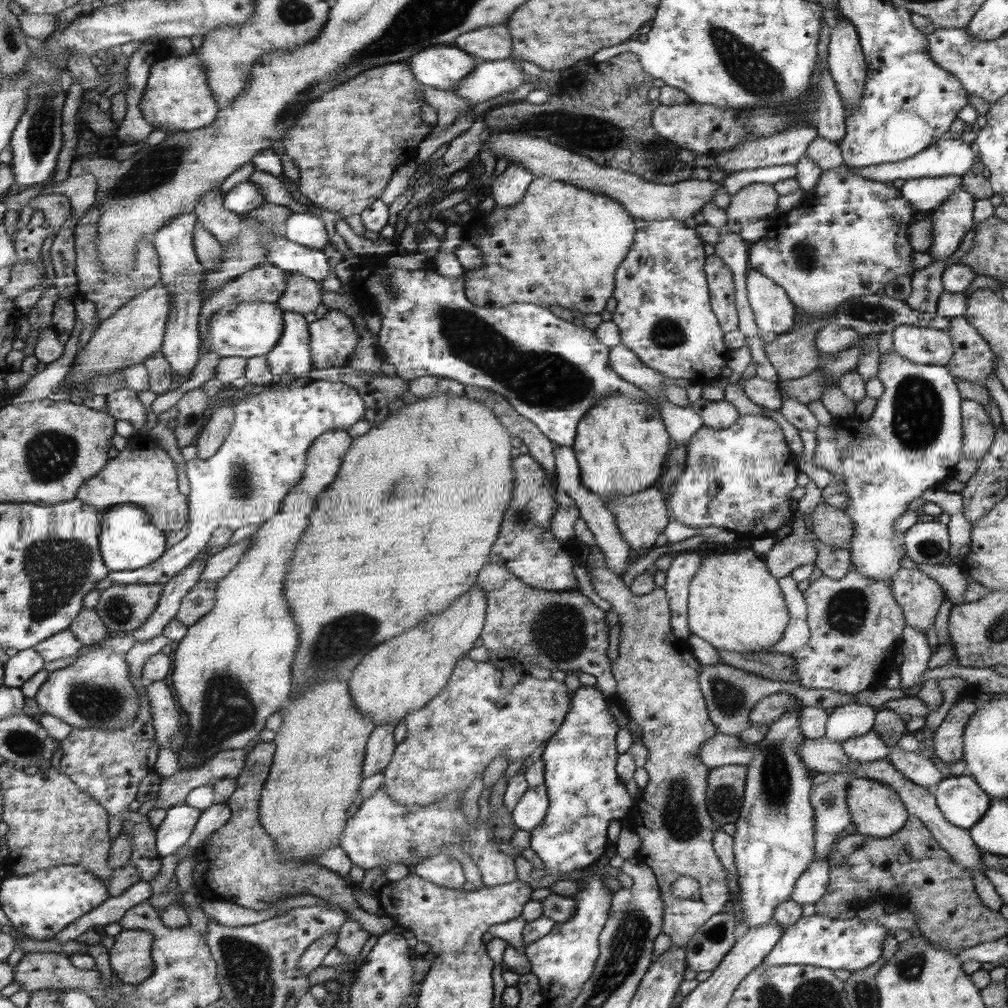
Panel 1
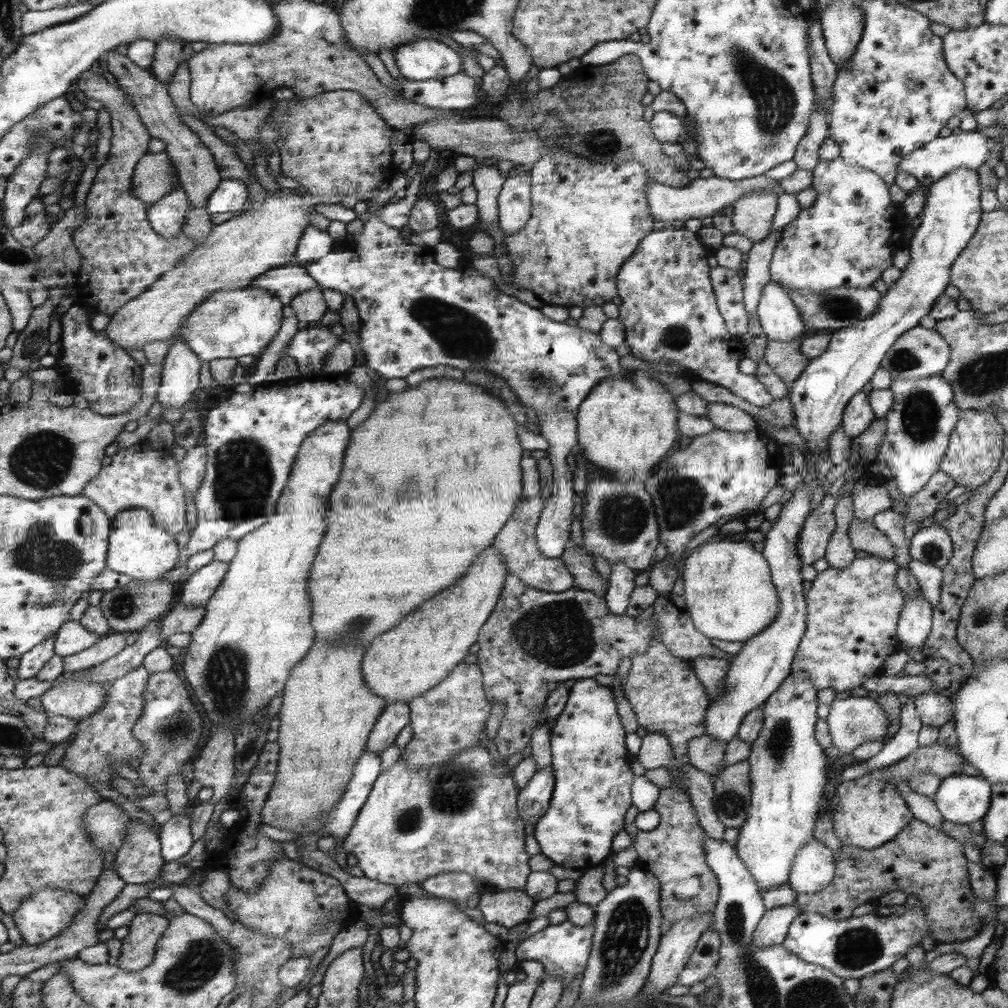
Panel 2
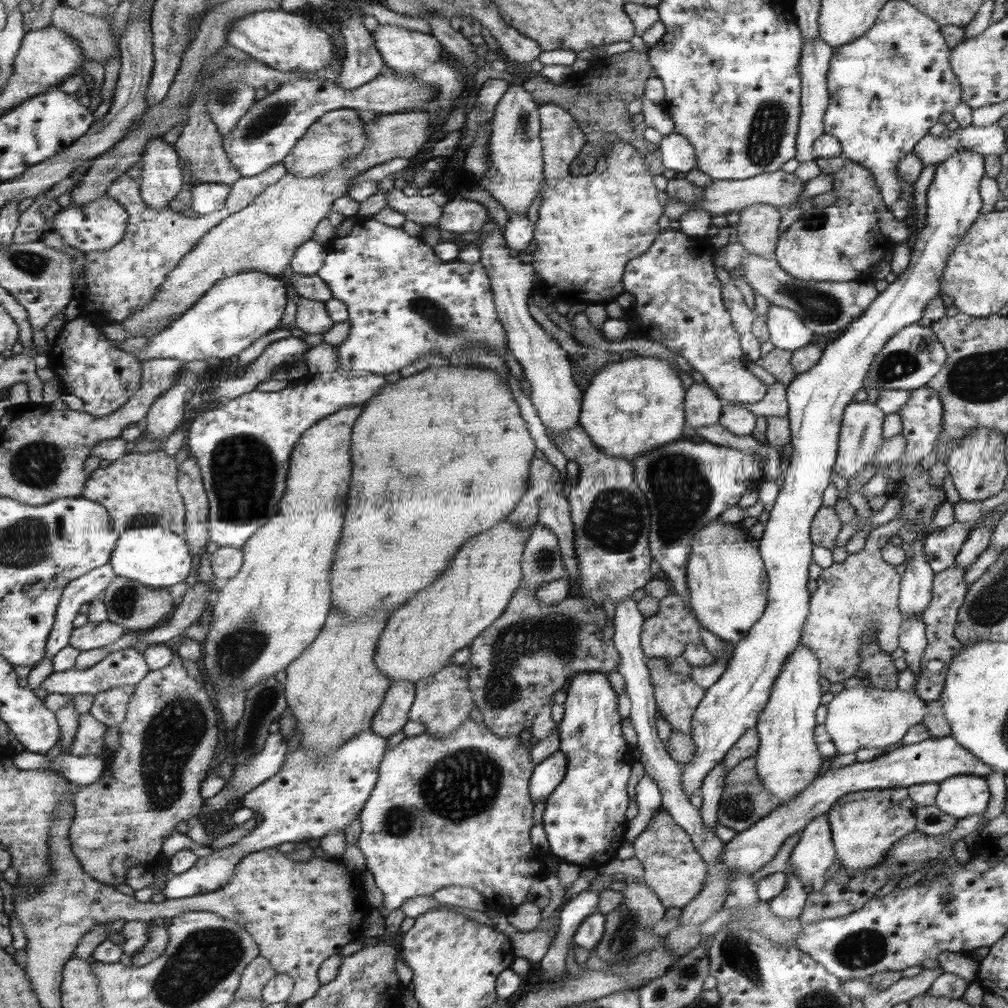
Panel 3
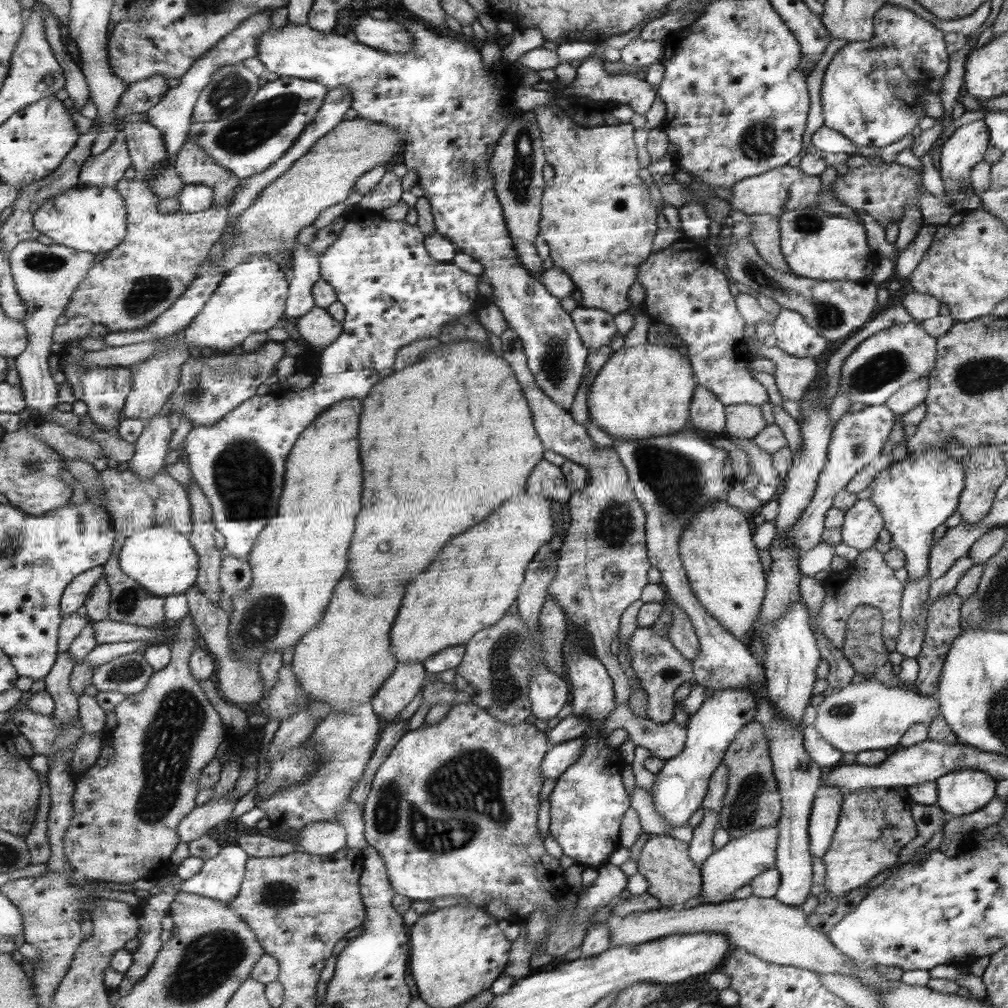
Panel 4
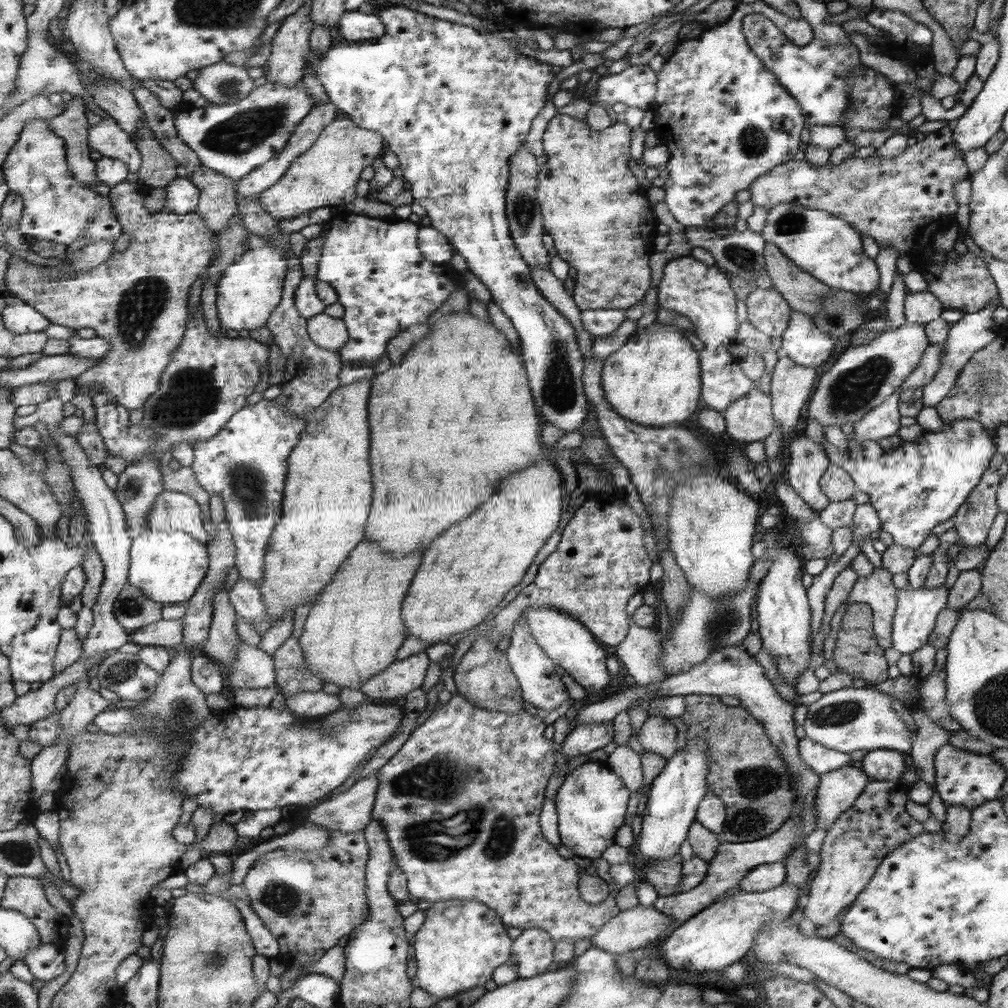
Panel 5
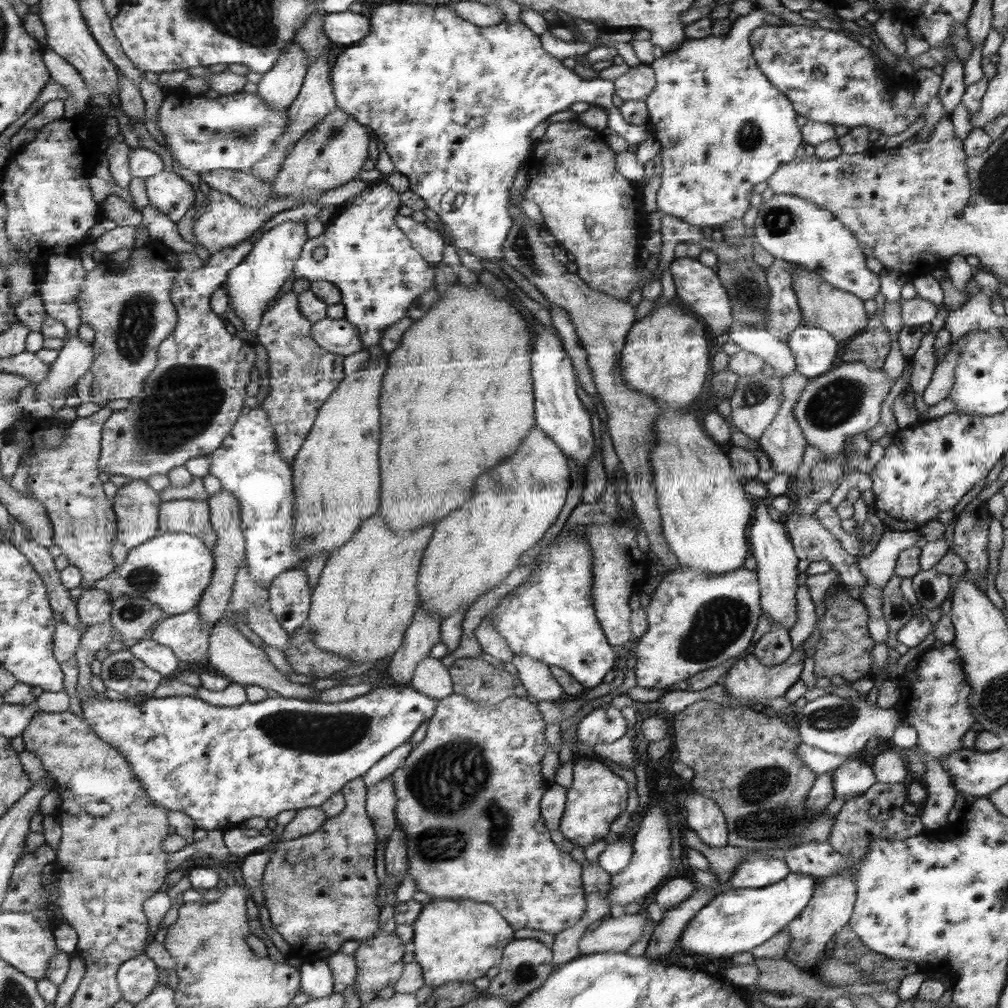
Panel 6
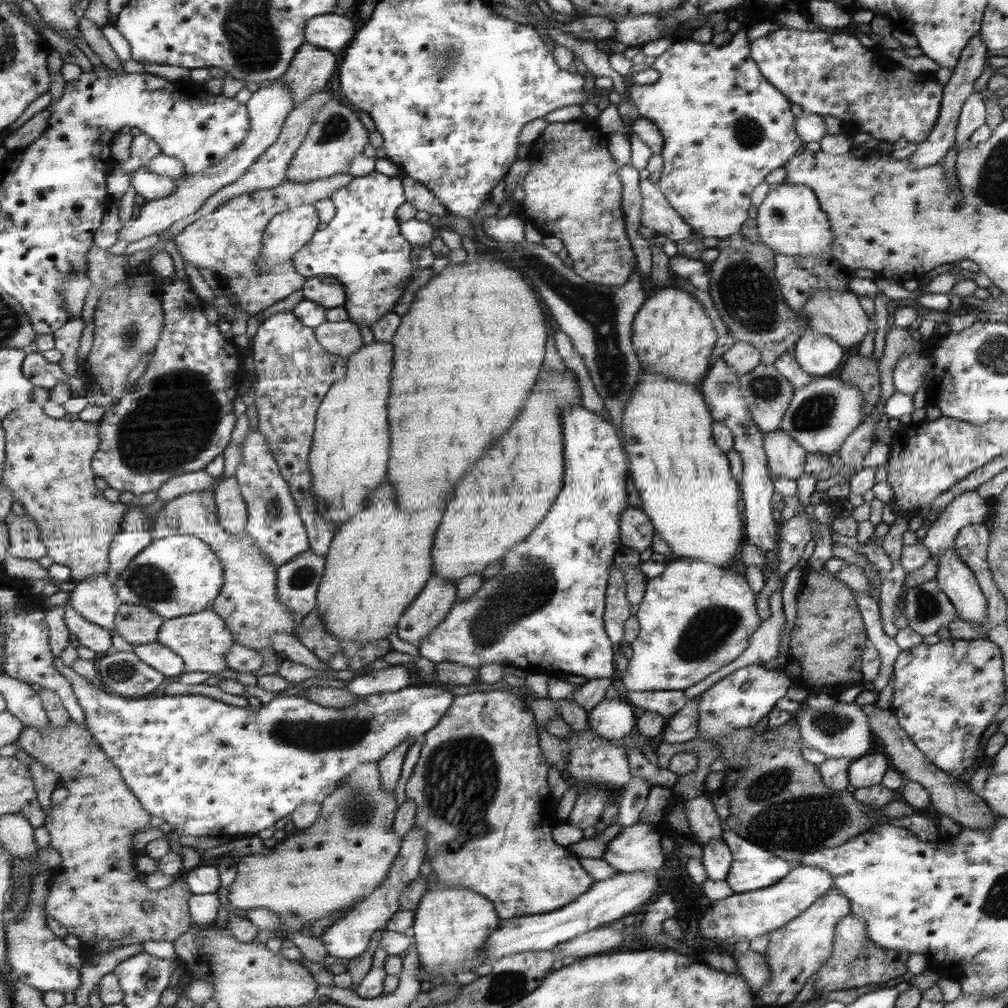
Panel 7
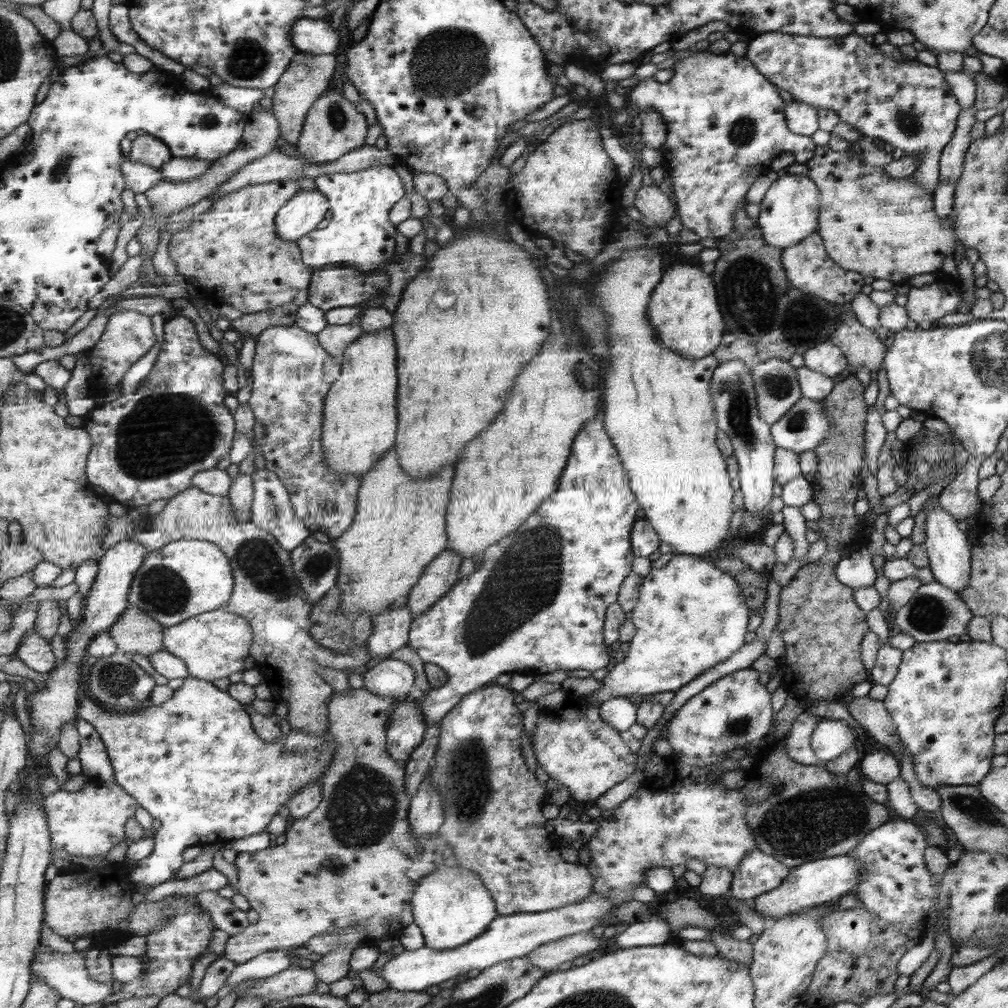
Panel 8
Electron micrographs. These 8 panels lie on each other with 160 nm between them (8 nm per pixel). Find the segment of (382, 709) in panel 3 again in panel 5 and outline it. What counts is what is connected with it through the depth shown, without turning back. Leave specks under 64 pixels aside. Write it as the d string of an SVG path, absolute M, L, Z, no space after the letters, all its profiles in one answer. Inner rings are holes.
M424 651L395 660L386 670L368 678L362 690L374 702L399 703L408 692L421 687L429 661Z

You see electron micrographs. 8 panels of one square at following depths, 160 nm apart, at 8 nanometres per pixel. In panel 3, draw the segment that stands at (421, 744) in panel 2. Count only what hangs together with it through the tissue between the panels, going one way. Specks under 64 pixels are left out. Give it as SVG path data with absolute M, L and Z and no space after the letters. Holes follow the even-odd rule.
M452 663L414 684L414 701L408 712L408 720L420 722L424 726L424 734L443 738L462 726L473 706L476 704L471 688L468 687L467 671L461 665Z

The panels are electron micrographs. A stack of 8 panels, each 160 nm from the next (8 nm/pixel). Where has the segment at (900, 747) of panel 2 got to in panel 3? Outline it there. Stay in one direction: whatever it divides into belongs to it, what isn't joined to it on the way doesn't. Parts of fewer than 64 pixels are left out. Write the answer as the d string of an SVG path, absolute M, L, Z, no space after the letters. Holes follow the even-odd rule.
M906 616L906 618L902 619L902 624L898 647L904 652L903 660L906 662L906 668L913 673L914 680L918 680L920 677L920 660L926 647L925 627L920 616Z

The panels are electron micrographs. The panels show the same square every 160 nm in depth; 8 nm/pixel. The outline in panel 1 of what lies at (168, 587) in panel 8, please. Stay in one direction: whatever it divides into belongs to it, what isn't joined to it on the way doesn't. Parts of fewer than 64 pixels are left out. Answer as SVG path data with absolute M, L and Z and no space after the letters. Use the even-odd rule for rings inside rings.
M122 504L102 513L100 547L106 566L115 572L145 568L161 559L167 547L167 534L155 525L152 516L137 505Z

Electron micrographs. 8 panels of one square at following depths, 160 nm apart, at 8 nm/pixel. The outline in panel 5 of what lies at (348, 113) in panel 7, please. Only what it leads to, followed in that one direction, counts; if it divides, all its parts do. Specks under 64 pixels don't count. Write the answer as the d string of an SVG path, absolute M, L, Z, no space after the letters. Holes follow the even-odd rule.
M349 116L335 119L329 124L317 142L302 154L275 185L260 194L260 201L275 220L291 220L319 208L335 207L338 211L357 200L357 184L361 174L383 150L383 139L371 129L361 128Z

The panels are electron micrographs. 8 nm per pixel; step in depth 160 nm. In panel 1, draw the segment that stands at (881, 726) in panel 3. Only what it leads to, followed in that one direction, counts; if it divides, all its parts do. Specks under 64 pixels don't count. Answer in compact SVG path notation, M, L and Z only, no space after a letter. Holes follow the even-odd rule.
M857 702L838 706L828 714L824 737L842 743L847 739L864 735L872 727L877 709Z

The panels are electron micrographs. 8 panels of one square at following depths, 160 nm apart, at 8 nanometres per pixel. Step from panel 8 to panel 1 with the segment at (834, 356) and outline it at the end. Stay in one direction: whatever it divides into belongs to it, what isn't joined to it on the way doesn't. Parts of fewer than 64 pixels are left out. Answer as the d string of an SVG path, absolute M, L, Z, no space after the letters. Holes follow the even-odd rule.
M751 268L746 273L745 286L757 329L777 335L792 330L796 308L779 286Z

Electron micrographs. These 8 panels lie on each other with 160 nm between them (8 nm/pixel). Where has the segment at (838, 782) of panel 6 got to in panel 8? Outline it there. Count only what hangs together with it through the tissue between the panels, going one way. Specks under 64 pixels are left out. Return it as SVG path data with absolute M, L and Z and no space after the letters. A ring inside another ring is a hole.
M877 751L863 756L856 768L862 780L886 785L899 776L900 762L894 754Z

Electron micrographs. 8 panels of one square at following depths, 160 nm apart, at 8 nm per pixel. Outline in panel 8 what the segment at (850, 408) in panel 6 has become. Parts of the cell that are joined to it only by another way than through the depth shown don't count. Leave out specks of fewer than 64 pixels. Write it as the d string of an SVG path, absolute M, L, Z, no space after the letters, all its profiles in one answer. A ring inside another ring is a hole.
M799 397L783 417L771 425L771 436L774 437L775 446L790 450L798 455L801 452L813 451L829 435L829 418L823 414L822 400L813 400L809 397Z

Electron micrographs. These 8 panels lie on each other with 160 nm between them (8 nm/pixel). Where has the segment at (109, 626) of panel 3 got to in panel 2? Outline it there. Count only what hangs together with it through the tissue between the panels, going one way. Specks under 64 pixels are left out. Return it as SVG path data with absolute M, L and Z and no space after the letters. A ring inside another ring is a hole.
M79 621L65 623L56 634L55 652L65 658L91 648L101 638L98 634L87 630Z

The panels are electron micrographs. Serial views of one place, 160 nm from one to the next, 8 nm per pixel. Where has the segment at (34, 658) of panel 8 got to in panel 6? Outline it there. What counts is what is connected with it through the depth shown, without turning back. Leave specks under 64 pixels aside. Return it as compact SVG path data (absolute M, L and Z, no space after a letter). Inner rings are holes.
M388 684L380 688L371 689L359 698L343 702L316 702L315 700L305 700L300 698L291 698L278 696L276 698L266 698L263 702L252 703L247 701L245 704L237 707L231 706L213 706L204 700L192 696L174 695L160 698L147 698L146 700L133 703L129 701L111 700L108 698L98 698L98 696L86 696L81 698L81 708L86 722L94 729L96 733L109 744L115 745L129 760L135 776L139 778L141 786L145 788L147 796L155 806L161 806L171 812L178 811L187 814L194 820L197 828L205 831L219 830L225 832L235 827L242 828L247 818L259 817L268 820L277 818L281 812L287 810L298 811L303 808L320 807L325 804L333 794L341 792L343 786L348 782L353 782L357 778L365 776L367 770L381 760L384 754L391 752L393 748L399 746L402 742L408 740L413 731L424 720L433 714L433 698L423 697L419 692L415 692L409 685Z

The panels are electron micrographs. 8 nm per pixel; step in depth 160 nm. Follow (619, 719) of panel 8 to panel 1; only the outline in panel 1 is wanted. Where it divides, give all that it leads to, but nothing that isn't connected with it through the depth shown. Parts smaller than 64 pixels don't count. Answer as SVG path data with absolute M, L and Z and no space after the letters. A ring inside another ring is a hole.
M544 784L528 789L510 813L518 830L530 833L539 827L548 808L547 792Z

